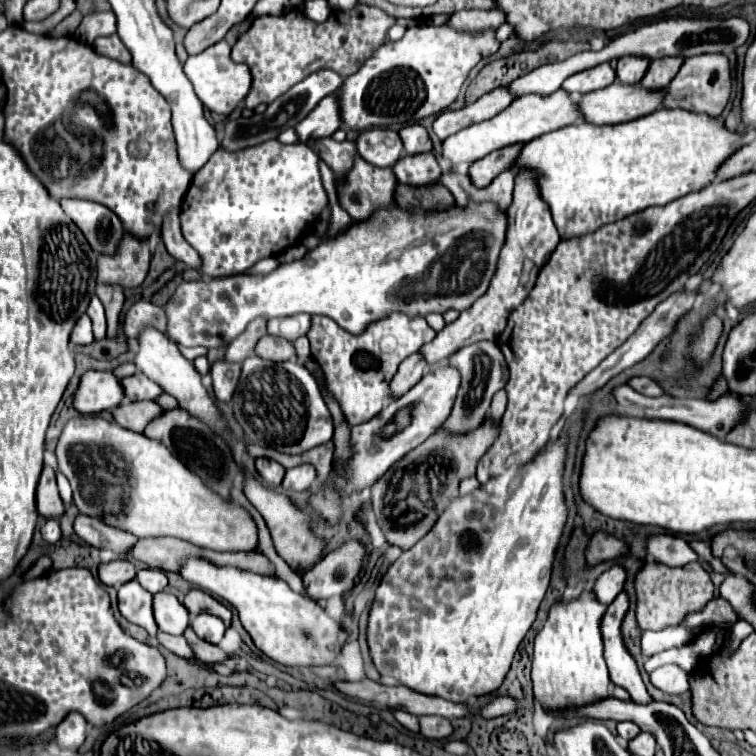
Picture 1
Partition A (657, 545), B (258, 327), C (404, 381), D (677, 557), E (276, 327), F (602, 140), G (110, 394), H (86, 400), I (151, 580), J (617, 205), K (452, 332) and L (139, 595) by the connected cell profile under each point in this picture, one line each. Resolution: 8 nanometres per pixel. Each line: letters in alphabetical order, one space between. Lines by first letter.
A D
B
C
E
F J
G H
I
K
L

